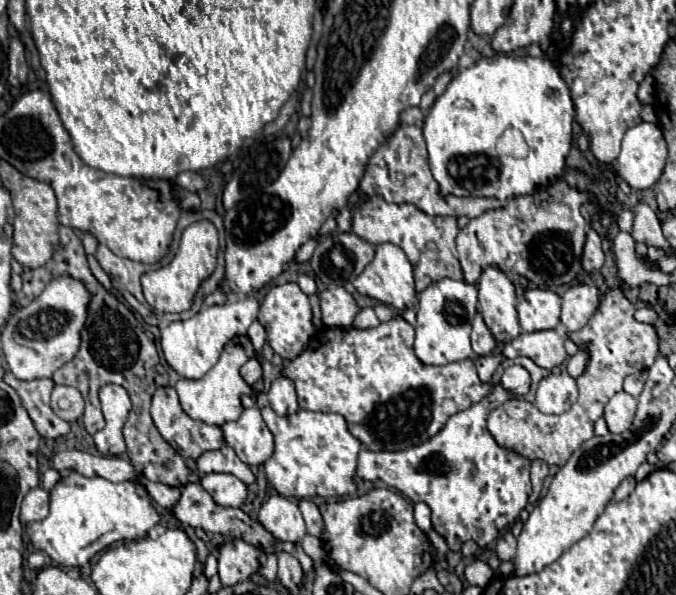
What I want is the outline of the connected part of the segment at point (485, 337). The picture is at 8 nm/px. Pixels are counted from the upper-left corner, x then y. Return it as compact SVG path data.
M480 315L474 319L472 325L472 349L476 355L490 355L496 349L496 341Z

